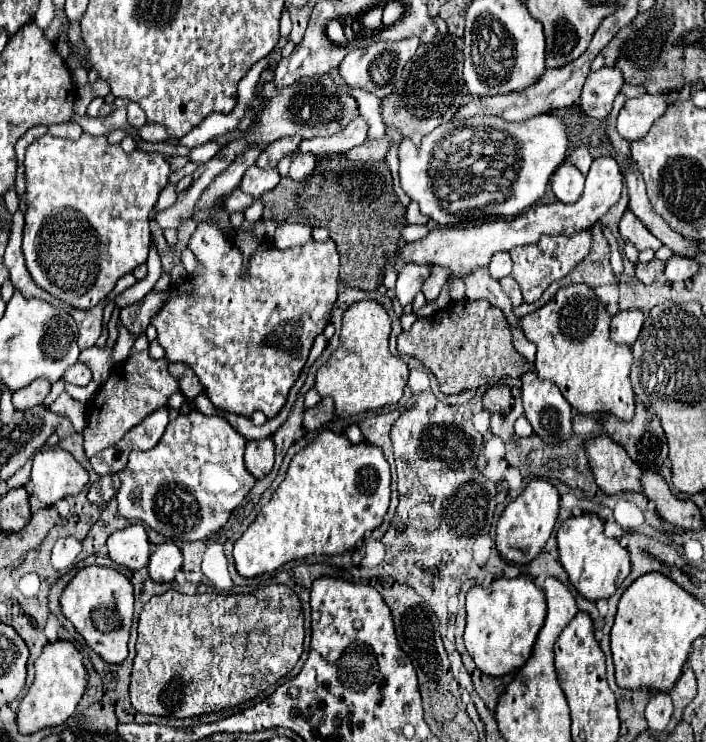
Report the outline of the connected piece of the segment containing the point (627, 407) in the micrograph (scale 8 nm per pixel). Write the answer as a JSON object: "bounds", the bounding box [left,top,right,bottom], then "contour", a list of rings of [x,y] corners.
{"bounds":[520,284,636,420],"contour":[[[576,284],[560,290],[550,304],[524,316],[520,330],[538,348],[534,362],[538,378],[554,382],[578,414],[632,420],[636,408],[630,386],[632,350],[610,340],[610,314],[592,288]]]}

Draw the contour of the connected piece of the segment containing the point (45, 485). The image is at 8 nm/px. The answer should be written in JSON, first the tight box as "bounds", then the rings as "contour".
{"bounds":[32,450,88,506],"contour":[[[44,450],[32,462],[32,496],[44,506],[80,494],[88,484],[88,472],[66,450]]]}

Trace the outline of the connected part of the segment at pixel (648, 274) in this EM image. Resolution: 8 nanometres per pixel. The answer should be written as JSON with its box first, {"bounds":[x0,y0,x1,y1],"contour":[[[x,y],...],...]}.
{"bounds":[636,258,666,284],"contour":[[[654,258],[654,260],[648,262],[648,264],[638,264],[636,276],[638,276],[638,280],[640,280],[642,284],[654,284],[654,282],[660,280],[660,276],[664,274],[664,268],[666,268],[666,264],[664,264],[662,260]]]}

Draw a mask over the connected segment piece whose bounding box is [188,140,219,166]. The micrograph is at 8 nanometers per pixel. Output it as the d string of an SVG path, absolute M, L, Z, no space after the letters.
M215 140L207 142L197 148L190 151L188 158L190 162L197 164L198 166L208 162L219 151L219 145Z

